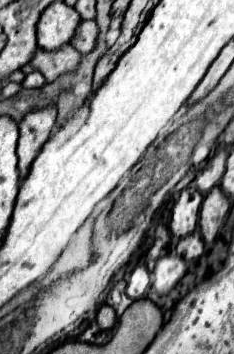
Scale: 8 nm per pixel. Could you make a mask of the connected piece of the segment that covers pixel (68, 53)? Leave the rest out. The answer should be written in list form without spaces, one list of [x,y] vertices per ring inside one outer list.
[[[62,45],[56,51],[46,51],[42,47],[38,47],[30,59],[30,65],[36,67],[48,81],[54,81],[58,75],[76,69],[76,65],[80,63],[80,53],[70,45]]]

